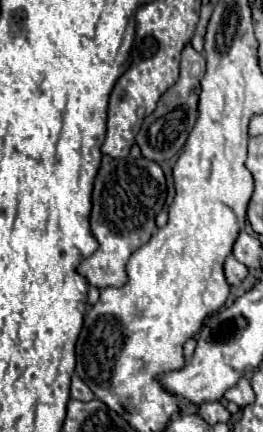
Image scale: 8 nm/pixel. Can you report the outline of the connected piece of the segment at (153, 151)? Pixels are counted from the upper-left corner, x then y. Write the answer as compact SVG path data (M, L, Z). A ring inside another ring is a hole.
M190 43L182 49L180 59L180 77L178 81L160 97L158 107L154 113L150 113L136 135L136 145L140 147L142 155L152 161L166 161L172 159L186 143L188 133L192 131L196 119L198 119L198 95L200 95L200 81L206 73L206 59L202 53L194 51Z

